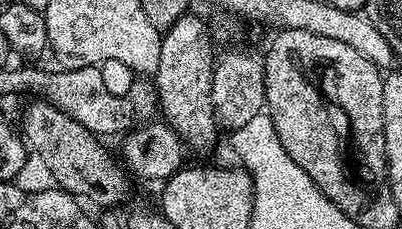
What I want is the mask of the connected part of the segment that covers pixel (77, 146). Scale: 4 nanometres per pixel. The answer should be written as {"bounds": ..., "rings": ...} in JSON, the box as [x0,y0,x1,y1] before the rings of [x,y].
{"bounds":[19,99,130,207],"rings":[[[33,99],[21,113],[19,129],[26,146],[32,152],[33,149],[37,152],[46,171],[57,180],[54,181],[56,188],[64,189],[66,193],[72,193],[74,197],[86,202],[94,201],[98,207],[117,207],[128,195],[130,178],[119,164],[118,158],[114,154],[113,158],[105,150],[105,145],[101,142],[104,140],[98,134],[87,131],[83,123],[75,123],[71,115],[59,111],[50,101]]]}

